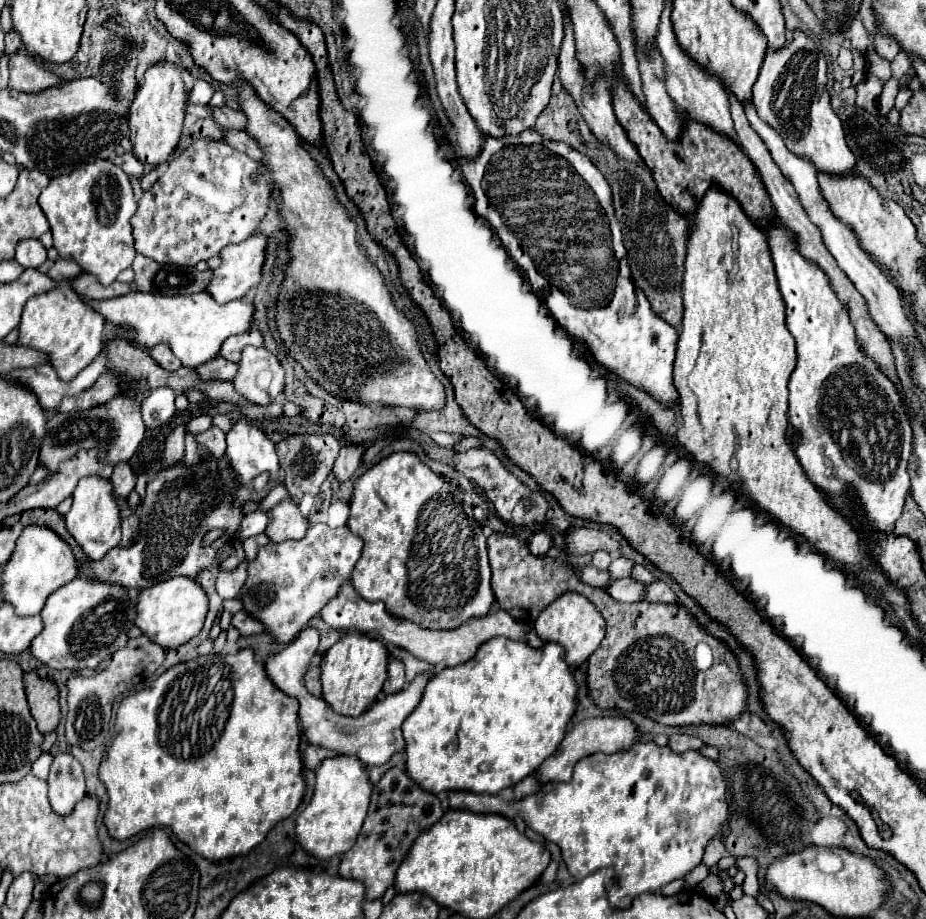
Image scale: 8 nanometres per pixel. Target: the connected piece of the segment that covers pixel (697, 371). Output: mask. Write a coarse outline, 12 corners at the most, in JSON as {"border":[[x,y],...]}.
{"border":[[710,186],[674,362],[694,460],[862,572],[788,438],[796,366],[760,226]]}

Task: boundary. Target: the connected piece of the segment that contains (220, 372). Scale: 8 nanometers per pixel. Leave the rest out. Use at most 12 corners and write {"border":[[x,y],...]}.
{"border":[[218,358],[198,366],[204,380],[232,380],[238,364]]}

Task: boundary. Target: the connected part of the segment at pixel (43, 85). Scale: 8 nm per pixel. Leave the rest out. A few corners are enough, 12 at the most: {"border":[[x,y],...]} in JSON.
{"border":[[10,56],[10,90],[38,94],[68,80],[28,56]]}

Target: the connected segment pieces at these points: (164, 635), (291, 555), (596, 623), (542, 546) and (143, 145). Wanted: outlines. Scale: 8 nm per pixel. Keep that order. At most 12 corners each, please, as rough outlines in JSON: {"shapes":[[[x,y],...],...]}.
{"shapes":[[[196,580],[142,590],[136,626],[162,648],[202,630],[208,596]],[[312,524],[248,562],[242,604],[288,644],[360,560],[348,526]],[[578,592],[558,596],[534,628],[586,662],[606,634],[602,614]],[[540,530],[530,540],[532,554],[542,556],[552,544],[548,530]],[[180,64],[146,70],[130,104],[130,140],[158,166],[182,136]]]}

